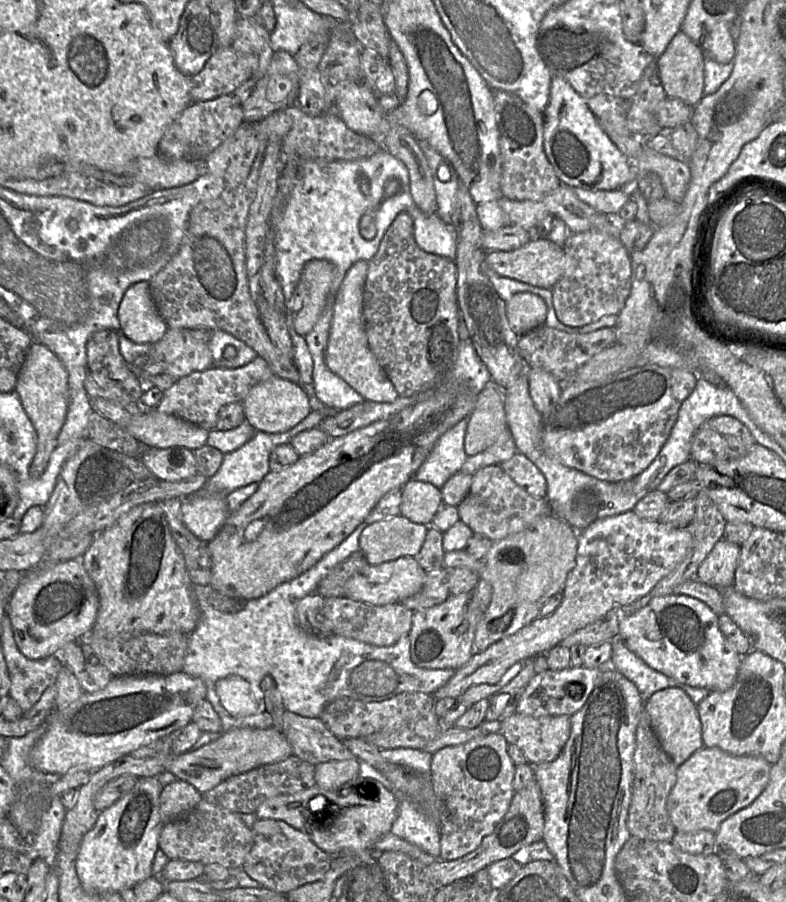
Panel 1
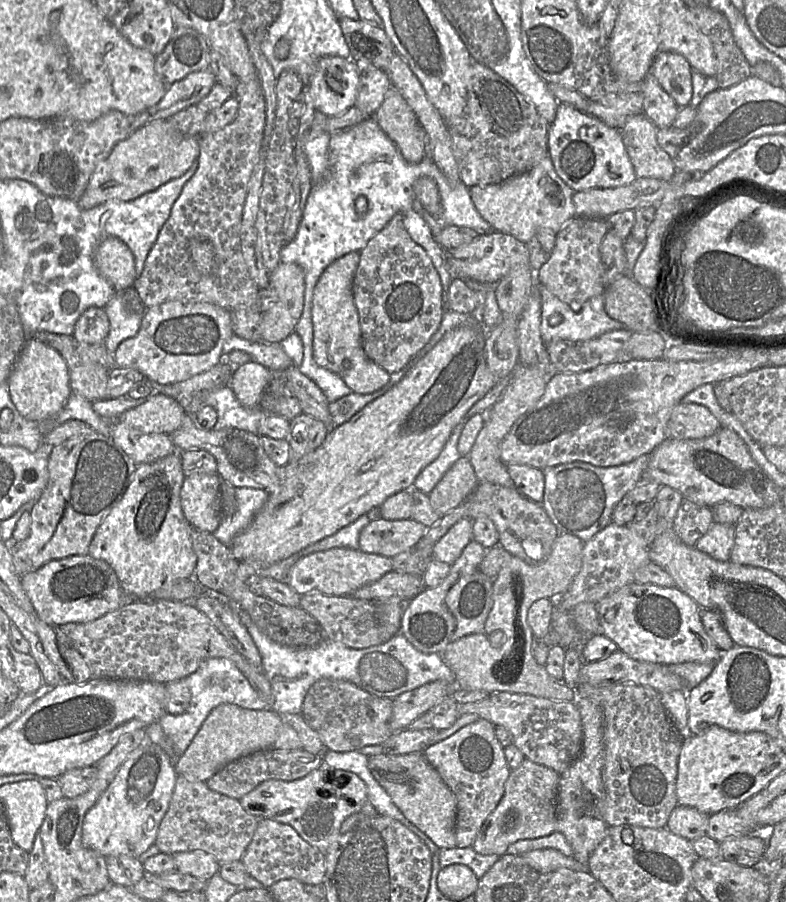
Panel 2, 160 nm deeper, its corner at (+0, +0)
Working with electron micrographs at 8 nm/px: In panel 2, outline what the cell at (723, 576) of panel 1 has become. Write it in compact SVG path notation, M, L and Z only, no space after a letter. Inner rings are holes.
M713 523L706 534L697 541L696 548L717 561L730 561L734 547L735 527Z

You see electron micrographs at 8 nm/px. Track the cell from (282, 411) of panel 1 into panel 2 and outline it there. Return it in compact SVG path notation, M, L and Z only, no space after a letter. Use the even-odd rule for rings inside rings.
M248 361L234 368L230 387L238 401L248 408L259 407L262 394L269 384L273 372L263 365Z

